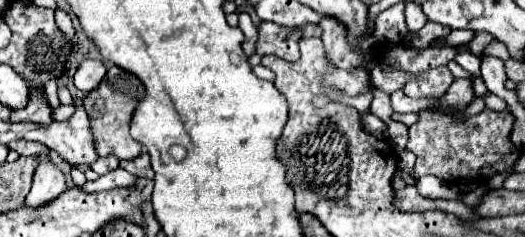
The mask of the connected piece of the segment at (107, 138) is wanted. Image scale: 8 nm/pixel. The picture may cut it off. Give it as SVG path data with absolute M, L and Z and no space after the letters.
M115 65L109 67L109 71L107 71L105 79L99 83L99 87L95 87L93 91L89 91L85 95L83 105L89 115L91 133L93 133L95 149L99 155L115 155L117 159L135 159L141 153L141 145L129 135L129 119L141 97L143 97L141 81L135 75L123 71Z

